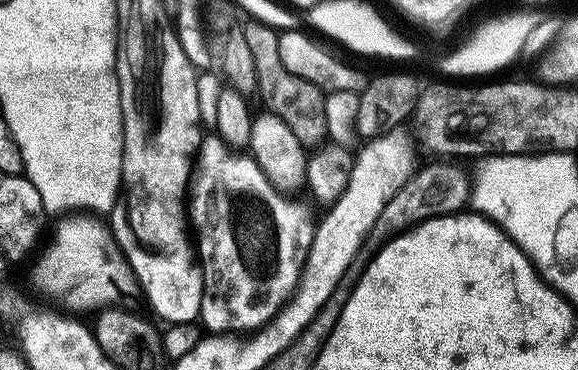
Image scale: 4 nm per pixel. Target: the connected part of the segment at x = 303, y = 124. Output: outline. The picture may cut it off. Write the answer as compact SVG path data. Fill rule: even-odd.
M248 21L242 27L246 37L246 45L254 59L254 73L256 74L256 91L271 114L282 117L286 125L290 125L294 137L305 145L316 145L325 138L328 126L324 116L325 92L319 87L306 81L302 77L294 77L282 65L282 57L278 57L279 34L264 23ZM321 138L321 139L320 139ZM320 139L320 140L319 140ZM312 143L312 144L311 144Z

